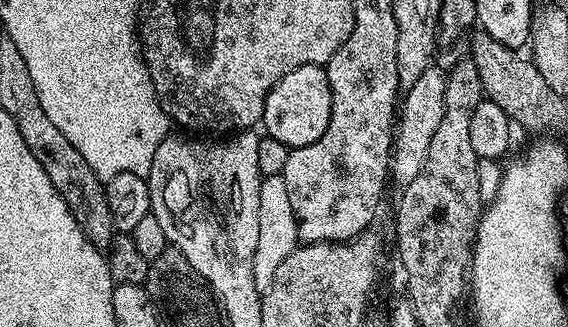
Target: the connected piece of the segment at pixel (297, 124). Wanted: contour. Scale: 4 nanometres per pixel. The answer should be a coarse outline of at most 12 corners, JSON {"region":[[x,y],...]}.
{"region":[[327,72],[285,73],[267,95],[262,130],[290,149],[331,120]]}

